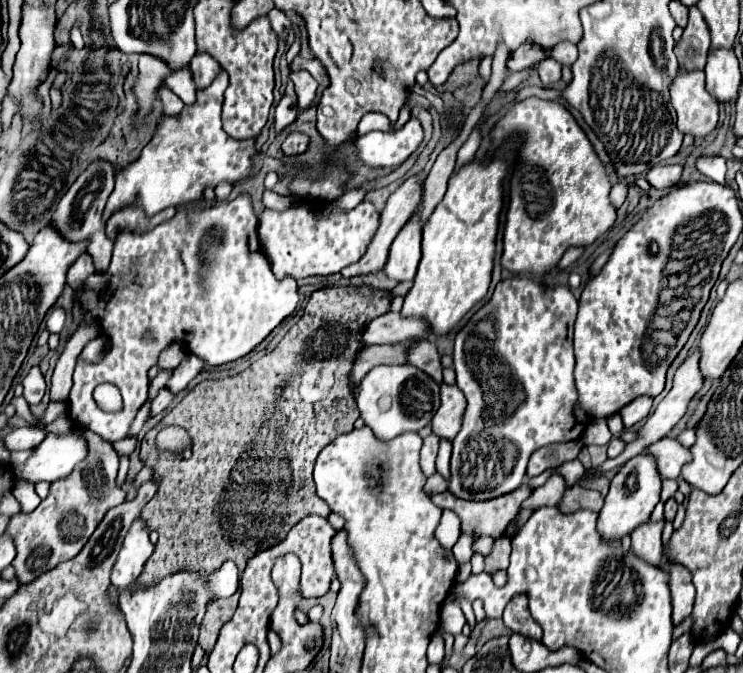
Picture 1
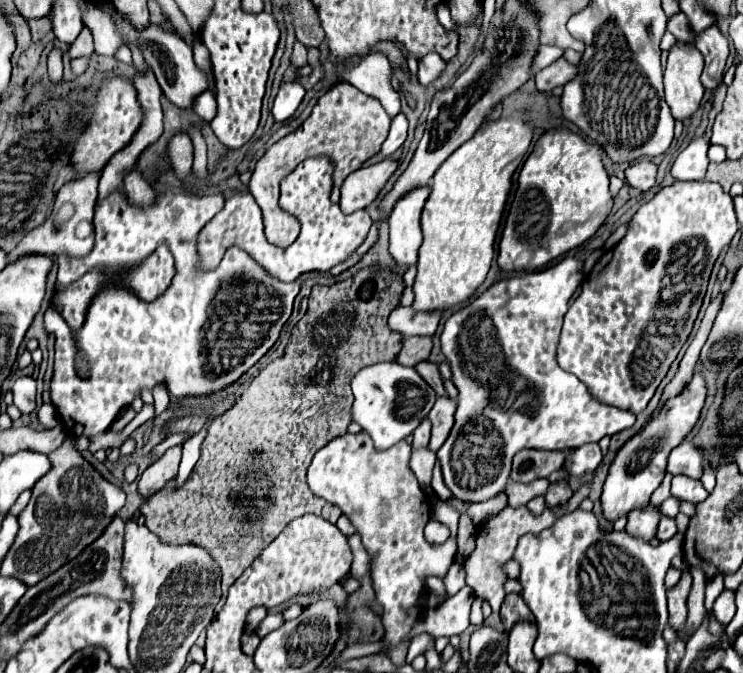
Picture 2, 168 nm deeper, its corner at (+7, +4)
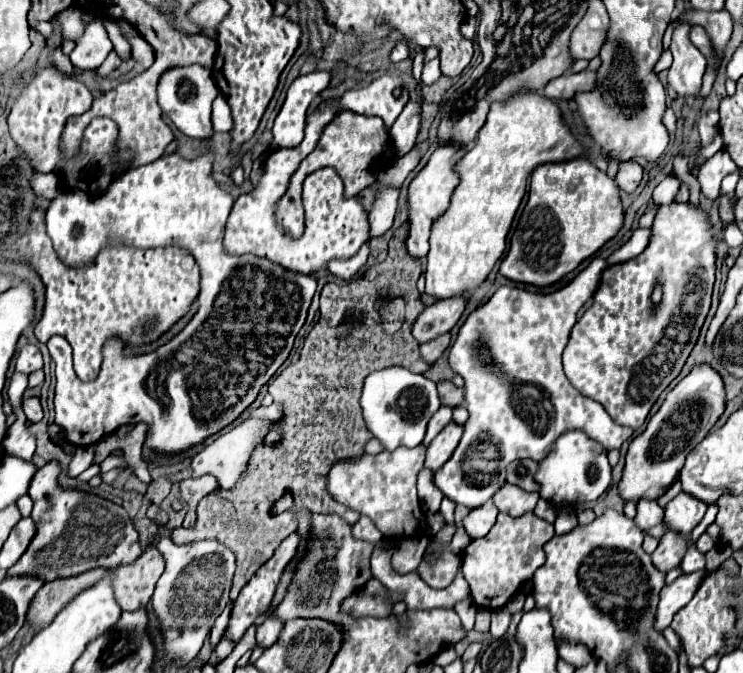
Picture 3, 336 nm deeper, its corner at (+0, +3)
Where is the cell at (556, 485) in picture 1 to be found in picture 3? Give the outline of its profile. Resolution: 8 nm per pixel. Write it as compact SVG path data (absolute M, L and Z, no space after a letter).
M502 484L502 490L498 490L498 494L494 494L492 500L494 504L498 504L500 512L506 512L512 518L518 518L526 512L532 512L536 508L538 498L540 496L536 492L524 492L514 484Z

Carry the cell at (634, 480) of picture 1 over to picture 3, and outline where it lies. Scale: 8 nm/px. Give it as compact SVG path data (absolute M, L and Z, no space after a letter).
M708 364L694 366L690 374L682 378L674 390L668 392L664 404L650 418L646 430L630 442L624 474L618 484L620 496L626 502L638 502L640 498L656 500L670 484L676 482L686 456L706 438L716 420L722 416L724 408L726 392L720 374Z

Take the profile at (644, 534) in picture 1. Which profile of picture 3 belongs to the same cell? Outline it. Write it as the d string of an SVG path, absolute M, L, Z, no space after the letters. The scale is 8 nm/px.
M638 500L638 514L634 522L640 530L648 530L660 524L662 518L664 518L664 508L660 508L656 500Z

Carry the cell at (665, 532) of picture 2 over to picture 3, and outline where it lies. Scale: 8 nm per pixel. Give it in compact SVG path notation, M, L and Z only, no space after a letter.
M666 532L666 534L660 538L660 544L658 544L658 548L652 552L650 558L652 558L654 566L658 566L658 570L670 572L670 570L674 570L674 568L680 566L680 560L684 558L686 548L688 548L686 536L676 534L676 532Z

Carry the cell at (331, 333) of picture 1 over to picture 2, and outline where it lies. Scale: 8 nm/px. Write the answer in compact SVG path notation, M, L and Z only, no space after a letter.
M399 275L375 277L375 281L377 287L367 301L359 297L363 277L351 277L331 287L315 285L309 297L309 309L303 319L293 327L285 353L275 361L267 363L227 411L215 417L207 413L173 417L161 429L165 435L195 435L201 429L207 429L205 441L201 443L201 457L187 481L181 487L175 487L177 479L167 481L163 489L159 489L149 499L143 499L139 511L141 515L145 515L145 525L149 527L149 531L153 531L163 543L199 545L207 549L207 553L211 553L211 557L219 563L223 594L214 608L212 621L224 606L229 587L242 575L245 567L251 565L251 561L275 539L275 535L285 529L287 523L305 513L315 513L331 523L335 523L341 515L341 509L337 505L319 499L309 491L305 473L315 451L327 445L327 441L331 441L333 437L347 433L353 405L351 379L363 367L369 367L379 361L393 361L401 349L401 335L387 327L387 315L397 307L405 285Z

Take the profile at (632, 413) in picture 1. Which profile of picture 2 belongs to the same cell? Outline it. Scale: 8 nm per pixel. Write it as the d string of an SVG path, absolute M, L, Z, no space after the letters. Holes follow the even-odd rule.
M565 257L557 265L551 265L543 271L501 279L473 303L459 309L445 321L441 349L451 365L453 383L459 389L459 405L455 413L455 425L443 447L437 451L437 459L441 461L443 481L453 497L467 503L477 503L501 493L509 481L513 455L521 449L577 449L579 445L597 443L601 437L619 433L635 423L635 413L597 403L589 395L587 387L575 375L563 371L557 363L557 343L563 317L569 307L569 297L583 281L581 269L583 263L577 257ZM515 401L525 401L525 407L517 411Z

